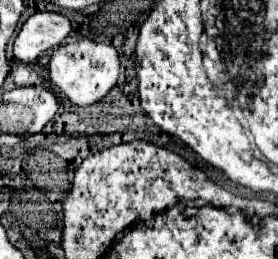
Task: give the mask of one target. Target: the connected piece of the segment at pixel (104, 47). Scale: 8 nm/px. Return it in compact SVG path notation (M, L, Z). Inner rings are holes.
M78 39L74 43L60 45L58 49L54 49L48 65L50 81L56 87L60 87L60 91L78 107L88 107L98 103L116 85L118 73L120 73L118 51L108 43L100 43L92 39Z

